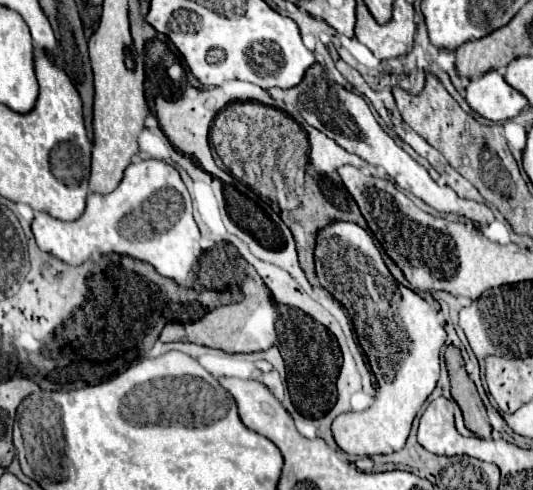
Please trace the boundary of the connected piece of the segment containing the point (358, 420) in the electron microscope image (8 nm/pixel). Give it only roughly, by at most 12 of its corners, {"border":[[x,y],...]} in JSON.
{"border":[[351,221],[319,229],[315,271],[347,309],[375,403],[331,423],[359,457],[399,451],[447,333]]}

